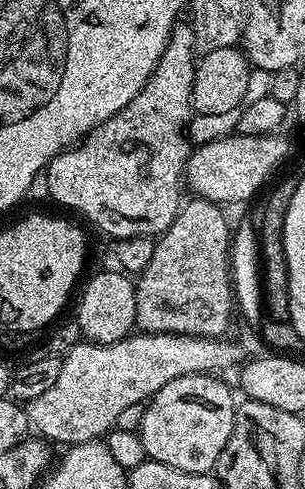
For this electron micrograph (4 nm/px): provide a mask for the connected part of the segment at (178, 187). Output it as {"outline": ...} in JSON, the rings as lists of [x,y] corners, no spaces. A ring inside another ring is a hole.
{"outline":[[[183,20],[176,21],[175,27],[171,29],[171,38],[168,39],[167,46],[164,48],[163,54],[159,57],[159,63],[155,65],[155,71],[149,76],[141,90],[119,112],[113,116],[109,116],[100,126],[96,126],[86,138],[82,139],[78,144],[63,150],[47,165],[45,179],[47,178],[47,190],[51,193],[52,200],[60,202],[63,206],[68,206],[71,210],[76,210],[79,214],[84,214],[93,225],[100,226],[107,234],[112,234],[110,237],[115,240],[133,237],[155,238],[160,234],[164,234],[169,228],[169,224],[173,224],[173,220],[179,214],[181,199],[184,197],[182,194],[185,194],[187,159],[193,149],[185,131],[188,129],[188,123],[193,117],[191,100],[193,98],[193,76],[195,75],[196,61],[195,31],[188,23],[186,26]]]}

